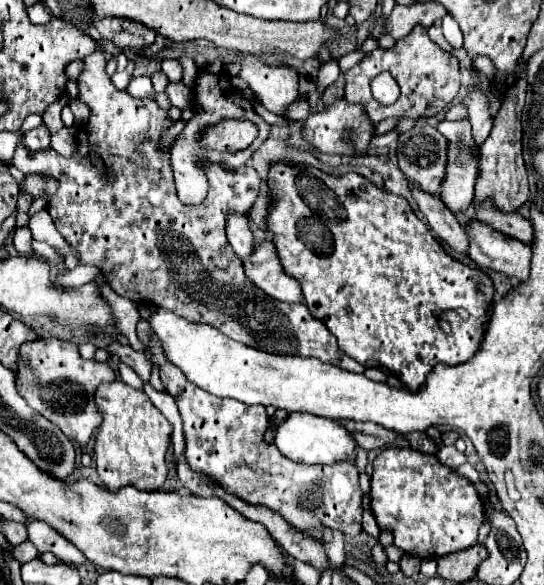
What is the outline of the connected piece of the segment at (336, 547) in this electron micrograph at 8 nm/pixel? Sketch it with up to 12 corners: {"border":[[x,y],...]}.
{"border":[[333,531],[326,553],[332,563],[343,565],[346,555],[344,535]]}

